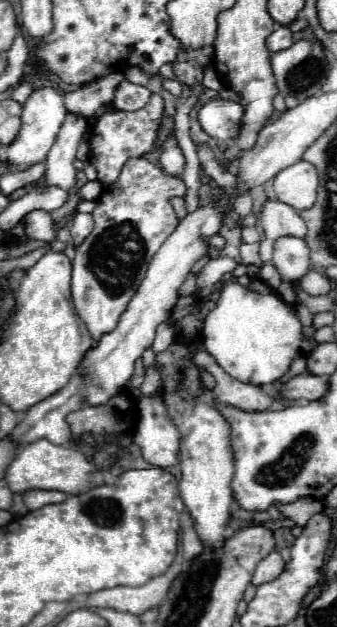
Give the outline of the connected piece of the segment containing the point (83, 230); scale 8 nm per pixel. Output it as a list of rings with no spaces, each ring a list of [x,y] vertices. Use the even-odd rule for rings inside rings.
[[[76,214],[70,224],[70,234],[74,238],[74,246],[80,246],[88,238],[92,228],[94,228],[92,214]]]

